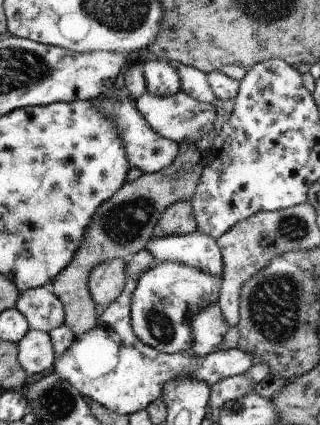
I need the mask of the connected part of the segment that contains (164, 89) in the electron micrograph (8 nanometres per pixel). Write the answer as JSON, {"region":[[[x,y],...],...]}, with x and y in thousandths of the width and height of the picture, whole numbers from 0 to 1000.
{"region":[[[459,141],[441,151],[441,160],[459,193],[459,219],[531,228],[569,212],[563,172],[531,141]]]}

